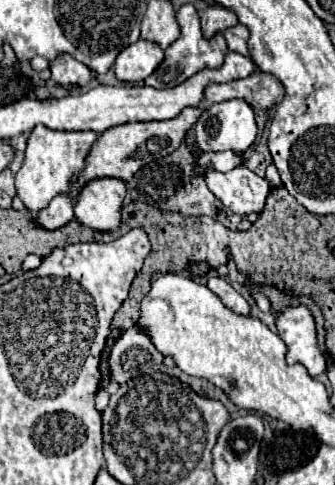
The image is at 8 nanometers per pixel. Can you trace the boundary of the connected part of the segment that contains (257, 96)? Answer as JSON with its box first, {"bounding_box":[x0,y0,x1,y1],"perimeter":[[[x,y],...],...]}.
{"bounding_box":[204,73,284,109],"perimeter":[[[252,73],[246,79],[228,83],[208,83],[204,103],[222,103],[228,99],[244,99],[254,109],[270,109],[284,97],[282,83],[268,73]]]}

